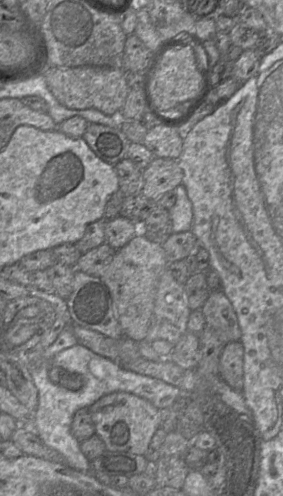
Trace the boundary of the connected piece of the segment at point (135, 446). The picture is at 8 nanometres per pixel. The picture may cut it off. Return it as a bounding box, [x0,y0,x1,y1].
[89,392,160,455]

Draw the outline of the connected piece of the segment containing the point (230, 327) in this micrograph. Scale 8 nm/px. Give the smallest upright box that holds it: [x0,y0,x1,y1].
[201,291,241,342]

